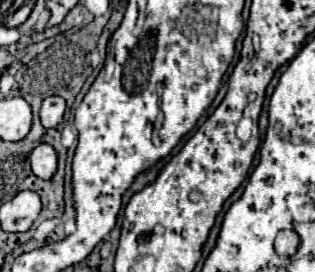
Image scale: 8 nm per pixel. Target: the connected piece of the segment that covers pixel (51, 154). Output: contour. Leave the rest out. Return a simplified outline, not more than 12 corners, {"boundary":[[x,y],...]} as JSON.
{"boundary":[[49,144],[35,146],[35,176],[49,180],[57,170],[57,152]]}

